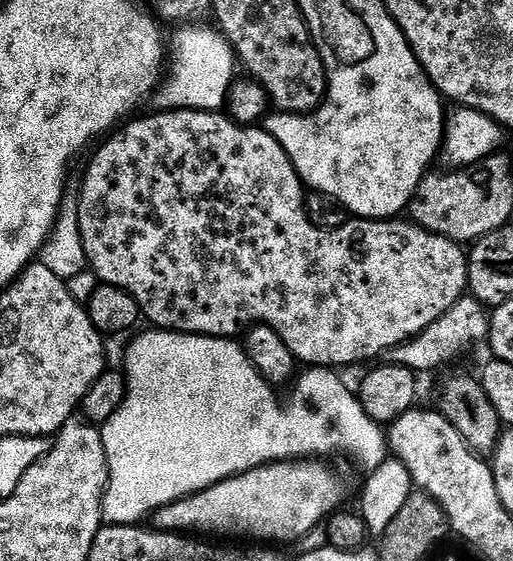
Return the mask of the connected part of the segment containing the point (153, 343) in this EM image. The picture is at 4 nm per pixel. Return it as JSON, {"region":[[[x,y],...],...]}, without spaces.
{"region":[[[157,327],[149,330],[151,333],[142,333],[126,349],[126,398],[124,403],[108,419],[104,426],[104,440],[106,443],[106,458],[110,468],[110,483],[106,487],[106,498],[102,501],[102,520],[107,525],[136,525],[145,522],[151,515],[158,512],[165,505],[176,503],[185,497],[191,497],[194,493],[200,493],[220,483],[227,481],[229,477],[236,477],[246,473],[250,469],[258,469],[260,466],[278,464],[279,461],[293,461],[312,459],[324,459],[326,455],[342,453],[356,457],[360,466],[366,471],[372,471],[383,464],[389,456],[388,437],[383,426],[377,424],[364,411],[364,407],[358,401],[358,394],[353,388],[350,389],[337,377],[337,372],[322,371],[319,377],[313,377],[313,372],[306,371],[306,374],[299,376],[293,382],[289,390],[290,398],[286,405],[277,397],[275,386],[270,385],[256,371],[256,367],[248,359],[246,350],[242,348],[237,340],[229,337],[201,337],[199,333],[172,333],[168,329]]]}

